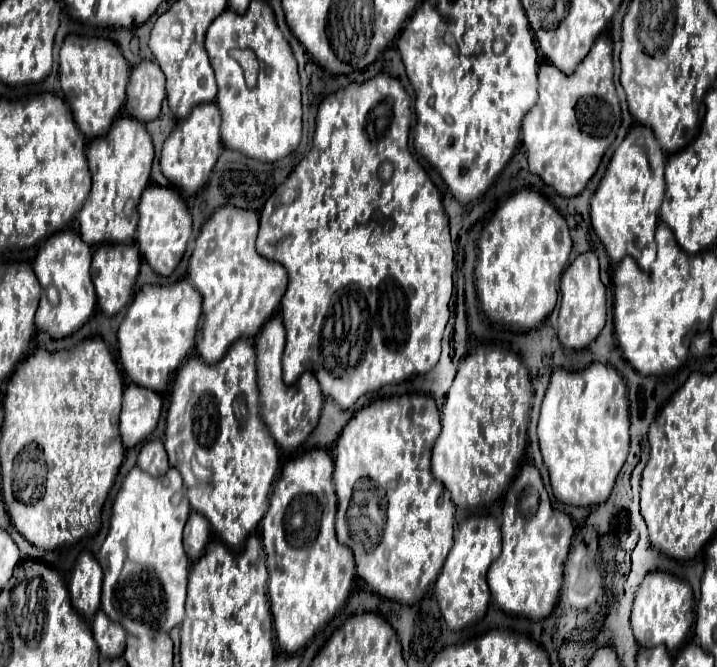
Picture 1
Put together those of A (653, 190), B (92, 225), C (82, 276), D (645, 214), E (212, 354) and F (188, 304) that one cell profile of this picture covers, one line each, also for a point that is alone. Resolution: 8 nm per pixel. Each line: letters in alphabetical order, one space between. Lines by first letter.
A D
B
C
E
F

